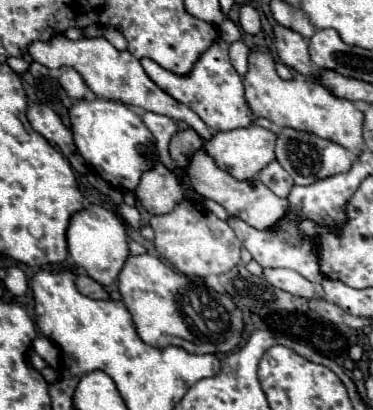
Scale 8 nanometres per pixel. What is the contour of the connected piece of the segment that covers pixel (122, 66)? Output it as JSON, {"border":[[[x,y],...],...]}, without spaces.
{"border":[[[58,34],[54,38],[50,38],[48,42],[34,42],[30,46],[30,56],[34,62],[40,62],[46,68],[60,68],[60,66],[72,66],[74,70],[80,72],[80,76],[84,78],[86,86],[98,96],[98,98],[108,98],[108,100],[118,100],[124,104],[132,104],[132,106],[140,106],[148,112],[156,112],[156,114],[164,114],[170,116],[174,120],[182,120],[186,122],[204,142],[208,142],[212,138],[210,128],[200,120],[200,116],[196,112],[192,112],[188,106],[180,104],[178,100],[174,100],[172,96],[168,96],[162,88],[158,88],[148,74],[144,72],[142,64],[138,58],[134,58],[130,52],[120,52],[116,50],[106,38],[80,38],[80,40],[68,40],[66,36]]]}

